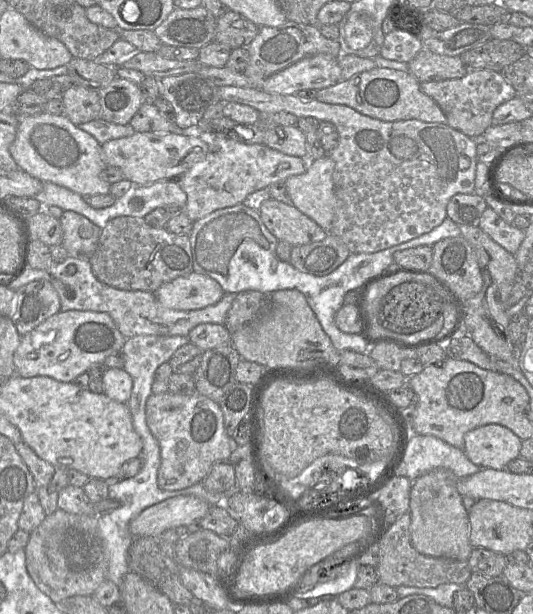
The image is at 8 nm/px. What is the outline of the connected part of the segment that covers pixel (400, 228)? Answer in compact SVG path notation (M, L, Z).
M219 86L218 95L219 95L219 101L225 103L233 102L242 105L247 105L259 111L261 115L274 114L277 112L287 112L297 116L298 118L312 117L317 119L319 122L330 122L335 125L339 134L338 145L330 153L326 154L329 155L335 163L335 169L333 173L334 192L335 192L335 214L329 233L340 238L347 245L351 253L373 253L381 251L390 248L392 246L407 242L425 233L428 233L435 227L439 226L447 218L446 208L452 196L456 194L475 193L477 140L464 135L463 133L451 128L447 124L427 123L416 119L410 119L405 121L394 121L394 122L381 121L363 115L345 105L322 103L316 99L302 100L296 95L271 94L262 91L261 89L255 89L255 88Z

